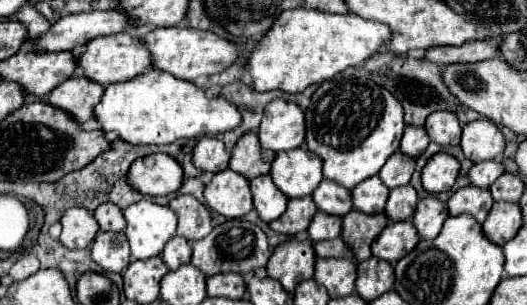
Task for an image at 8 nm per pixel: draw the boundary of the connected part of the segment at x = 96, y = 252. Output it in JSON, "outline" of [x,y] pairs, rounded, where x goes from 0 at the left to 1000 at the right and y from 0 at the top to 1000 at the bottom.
{"outline":[[[188,761],[176,787],[173,833],[199,892],[233,892],[249,866],[241,774],[233,761]]]}

